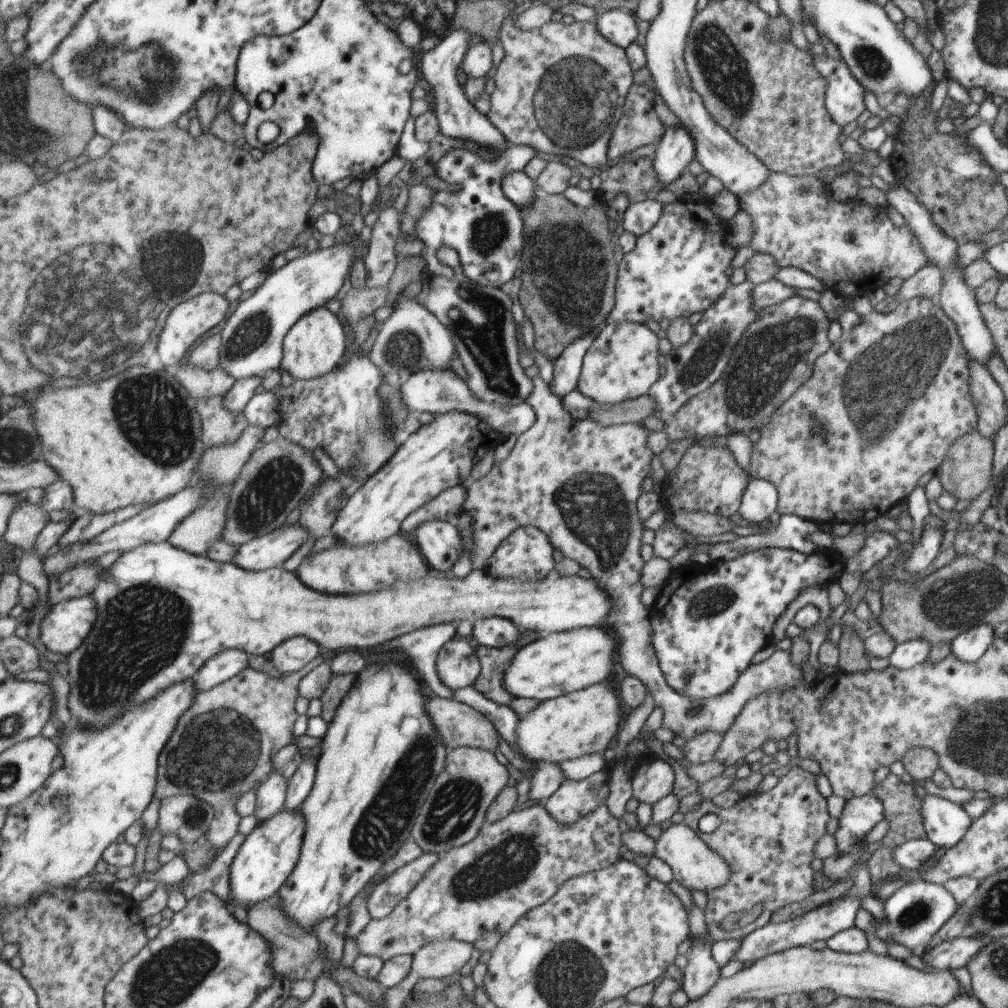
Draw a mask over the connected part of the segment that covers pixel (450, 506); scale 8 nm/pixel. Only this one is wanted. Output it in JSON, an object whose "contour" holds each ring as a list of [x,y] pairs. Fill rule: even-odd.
{"contour":[[[464,484],[449,488],[448,491],[442,491],[436,499],[426,503],[418,511],[408,516],[400,531],[415,534],[423,523],[430,521],[455,522],[462,510],[465,509],[467,498],[467,489]]]}

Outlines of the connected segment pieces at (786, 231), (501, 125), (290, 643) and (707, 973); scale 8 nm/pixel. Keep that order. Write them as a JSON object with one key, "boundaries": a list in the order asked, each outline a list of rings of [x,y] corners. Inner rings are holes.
{"boundaries":[[[[771,172],[770,178],[763,185],[760,185],[758,189],[751,190],[744,196],[740,197],[744,203],[740,210],[745,210],[752,218],[754,223],[754,235],[750,244],[757,250],[758,253],[770,254],[776,259],[776,262],[782,267],[795,266],[801,268],[804,272],[808,272],[810,276],[818,278],[827,289],[833,290],[836,294],[845,296],[862,296],[871,295],[877,288],[883,287],[891,278],[900,277],[906,280],[911,276],[917,274],[921,268],[930,264],[929,258],[926,256],[925,250],[921,245],[921,242],[917,239],[917,236],[911,231],[908,225],[894,228],[894,224],[890,222],[888,214],[882,210],[882,207],[864,206],[860,202],[839,202],[832,198],[830,190],[827,190],[826,194],[822,194],[822,182],[821,179],[815,176],[801,176],[793,177],[788,173],[774,173]]],[[[506,20],[503,24],[502,46],[504,49],[504,59],[496,70],[496,86],[492,94],[489,94],[490,108],[485,114],[488,120],[505,136],[508,145],[528,145],[537,151],[546,154],[559,154],[560,156],[570,156],[582,164],[591,167],[602,165],[610,166],[608,160],[608,143],[616,122],[622,114],[625,96],[628,95],[630,84],[632,84],[632,65],[626,60],[625,49],[620,48],[602,35],[594,23],[575,21],[571,25],[566,25],[563,21],[550,21],[534,30],[524,30]]],[[[294,637],[277,646],[270,659],[282,673],[297,673],[320,656],[320,646],[311,638]]],[[[690,936],[690,940],[689,963],[683,970],[681,988],[690,1001],[697,1001],[713,989],[722,976],[719,964],[712,958],[710,946],[697,937]]]]}

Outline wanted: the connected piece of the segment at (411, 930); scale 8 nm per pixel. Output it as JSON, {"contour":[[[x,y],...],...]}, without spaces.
{"contour":[[[606,803],[569,825],[554,820],[544,806],[512,811],[495,823],[485,821],[476,839],[441,855],[416,888],[398,903],[388,917],[371,919],[356,937],[360,954],[377,956],[385,962],[395,956],[413,955],[429,942],[456,939],[473,943],[484,932],[494,930],[503,935],[521,916],[552,899],[567,881],[613,865],[618,860],[618,854],[620,828],[618,820],[608,812]]]}

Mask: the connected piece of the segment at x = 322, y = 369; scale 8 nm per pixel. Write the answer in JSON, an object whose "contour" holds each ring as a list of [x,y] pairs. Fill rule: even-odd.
{"contour":[[[326,306],[307,314],[290,331],[285,340],[285,359],[281,368],[286,370],[296,381],[320,379],[335,371],[350,344],[348,326],[338,316],[335,306]]]}

